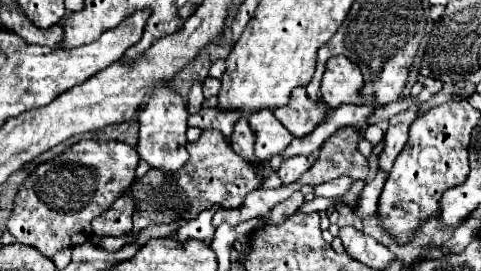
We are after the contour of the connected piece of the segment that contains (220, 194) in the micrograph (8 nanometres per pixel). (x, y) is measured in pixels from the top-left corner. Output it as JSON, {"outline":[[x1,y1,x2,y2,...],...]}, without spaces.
{"outline":[[203,130,201,138,193,144,187,144,187,148,189,148,189,160,185,168,171,174,151,168,143,178,135,180,135,184,131,184,125,190,125,196,133,198,135,202,133,228,129,234,123,234,119,238,105,236,101,242,103,250,117,252,123,246,133,244,137,240,137,234,147,226,193,220,203,210,209,210,215,204,221,208,241,208,245,196,261,188,265,180,261,174,257,174,257,166,253,162,243,160,239,154,235,154,229,142,217,130]]}

